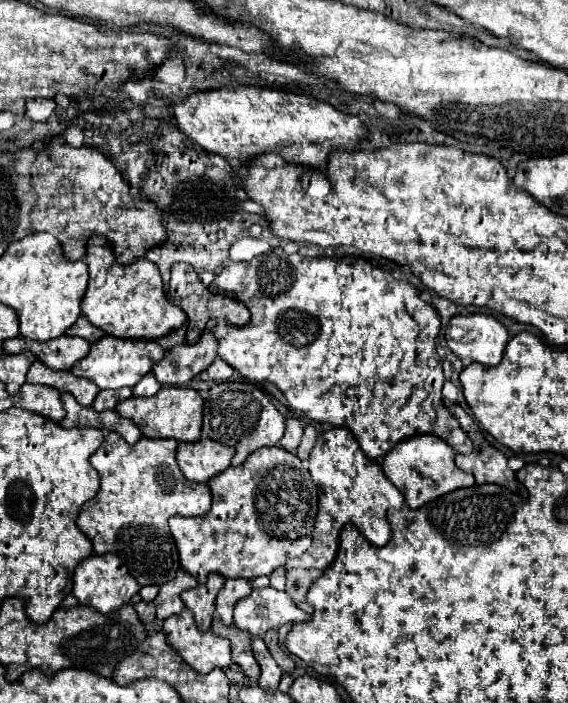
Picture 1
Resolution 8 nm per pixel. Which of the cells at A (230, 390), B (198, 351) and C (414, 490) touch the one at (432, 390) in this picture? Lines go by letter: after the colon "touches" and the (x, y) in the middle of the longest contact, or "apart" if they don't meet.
A: touches (251, 382)
B: touches (217, 344)
C: touches (423, 434)

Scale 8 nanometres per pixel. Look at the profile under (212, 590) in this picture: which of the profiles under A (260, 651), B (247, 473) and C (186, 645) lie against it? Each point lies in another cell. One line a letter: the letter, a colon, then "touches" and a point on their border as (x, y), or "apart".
A: apart
B: touches (213, 572)
C: touches (195, 621)

